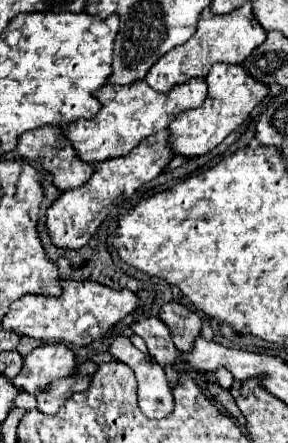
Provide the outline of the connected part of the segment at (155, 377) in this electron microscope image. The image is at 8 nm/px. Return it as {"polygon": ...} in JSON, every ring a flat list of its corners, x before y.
{"polygon":[[126,336,114,338,108,352,130,366,138,378,138,404,148,418,164,418,172,412,174,398,160,364,150,356,136,350]]}

